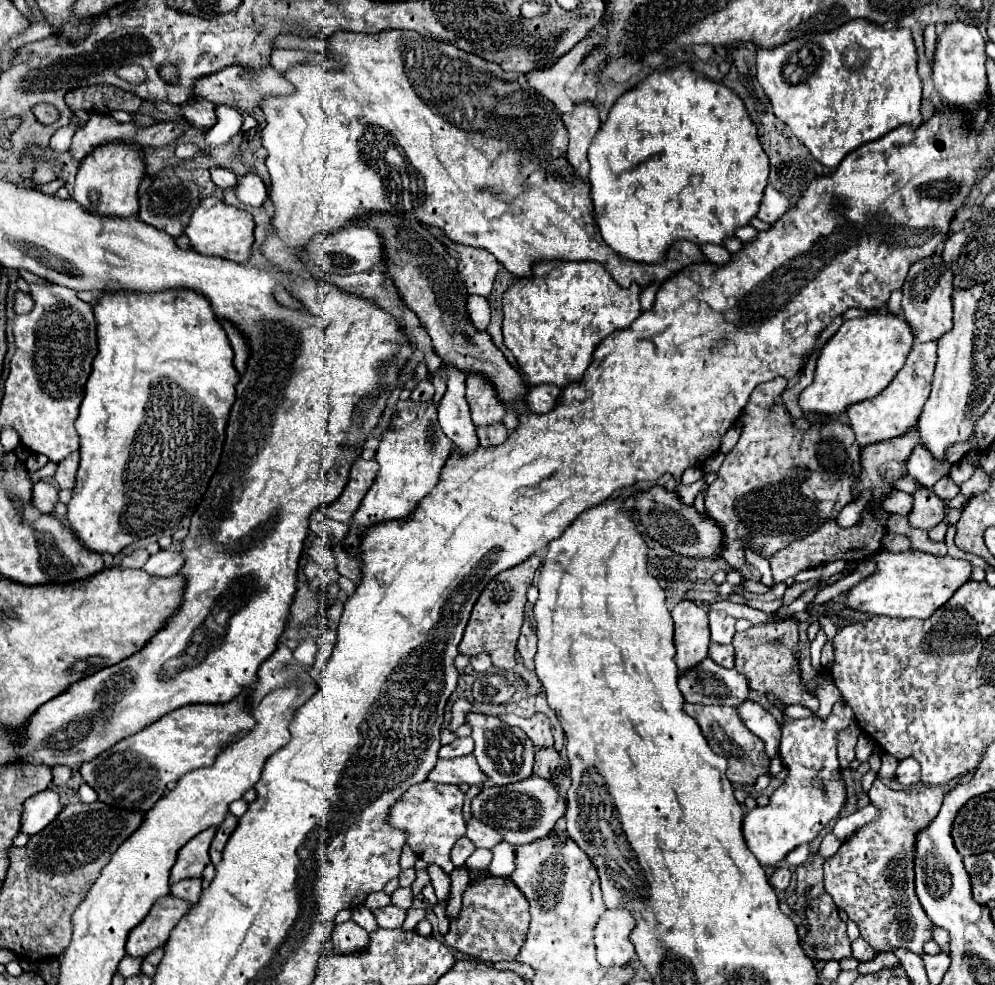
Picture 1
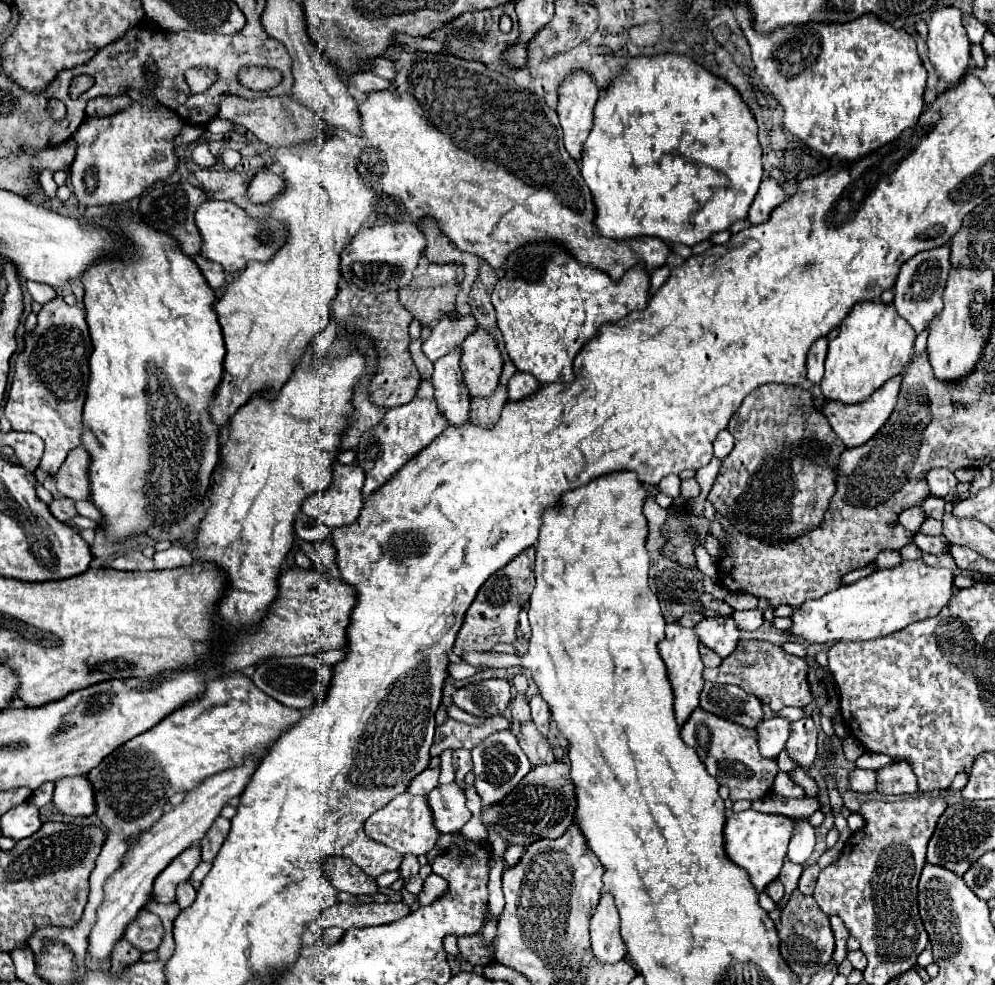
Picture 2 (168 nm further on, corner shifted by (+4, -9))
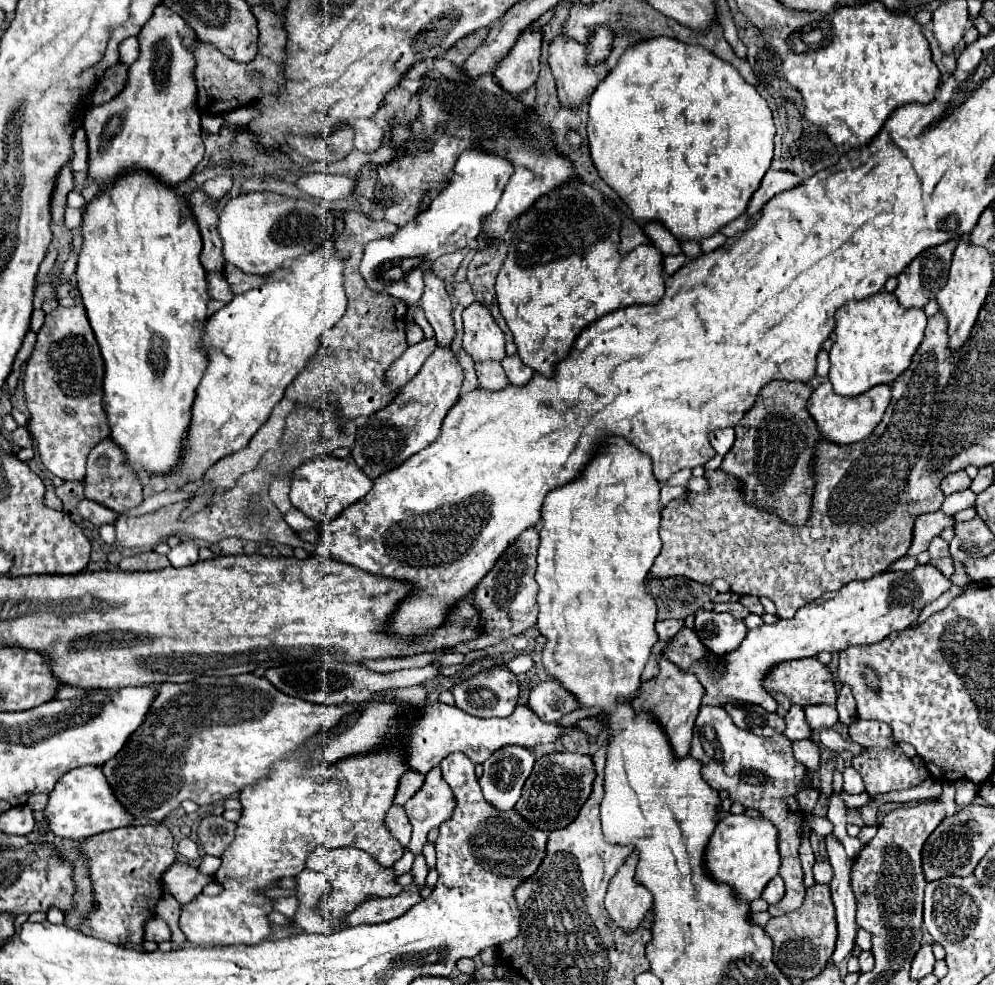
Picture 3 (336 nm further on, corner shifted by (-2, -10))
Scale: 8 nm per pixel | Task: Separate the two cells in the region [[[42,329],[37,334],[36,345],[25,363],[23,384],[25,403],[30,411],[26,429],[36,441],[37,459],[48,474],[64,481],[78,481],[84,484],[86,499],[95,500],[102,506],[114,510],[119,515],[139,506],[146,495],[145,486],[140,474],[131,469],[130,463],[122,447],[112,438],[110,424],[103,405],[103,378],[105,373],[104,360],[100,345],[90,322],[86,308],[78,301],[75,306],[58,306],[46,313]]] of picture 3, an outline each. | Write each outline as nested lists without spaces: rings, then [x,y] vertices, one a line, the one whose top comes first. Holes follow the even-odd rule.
[[[82,302],[68,308],[58,306],[45,317],[23,374],[30,411],[26,429],[36,441],[37,459],[48,474],[83,482],[88,453],[111,433],[103,405],[104,360]]]
[[[109,437],[96,444],[88,453],[83,484],[86,499],[95,500],[102,506],[106,505],[107,508],[114,510],[119,515],[139,506],[146,495],[145,491],[142,492],[142,489],[145,490],[145,486],[140,479],[140,474],[131,469],[122,447]]]

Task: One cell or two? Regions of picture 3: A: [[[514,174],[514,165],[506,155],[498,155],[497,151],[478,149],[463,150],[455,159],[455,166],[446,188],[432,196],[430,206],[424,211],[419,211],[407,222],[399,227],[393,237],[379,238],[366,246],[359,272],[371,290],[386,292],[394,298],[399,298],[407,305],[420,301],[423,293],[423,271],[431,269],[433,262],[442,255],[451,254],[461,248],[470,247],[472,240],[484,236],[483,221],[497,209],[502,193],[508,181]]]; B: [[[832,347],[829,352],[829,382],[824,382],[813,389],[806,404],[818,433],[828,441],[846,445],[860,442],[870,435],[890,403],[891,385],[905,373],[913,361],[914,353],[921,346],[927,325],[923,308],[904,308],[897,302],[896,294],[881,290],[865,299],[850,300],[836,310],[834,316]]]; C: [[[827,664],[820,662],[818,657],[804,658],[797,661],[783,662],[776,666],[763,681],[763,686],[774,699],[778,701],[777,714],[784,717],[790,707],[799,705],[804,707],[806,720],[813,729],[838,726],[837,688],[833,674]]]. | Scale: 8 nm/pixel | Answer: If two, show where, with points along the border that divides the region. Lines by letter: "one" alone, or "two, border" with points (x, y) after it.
A: one
B: two, border (830, 381), (832, 388), (843, 396), (857, 396), (878, 384), (890, 385)
C: two, border (834, 704), (814, 703), (804, 707)

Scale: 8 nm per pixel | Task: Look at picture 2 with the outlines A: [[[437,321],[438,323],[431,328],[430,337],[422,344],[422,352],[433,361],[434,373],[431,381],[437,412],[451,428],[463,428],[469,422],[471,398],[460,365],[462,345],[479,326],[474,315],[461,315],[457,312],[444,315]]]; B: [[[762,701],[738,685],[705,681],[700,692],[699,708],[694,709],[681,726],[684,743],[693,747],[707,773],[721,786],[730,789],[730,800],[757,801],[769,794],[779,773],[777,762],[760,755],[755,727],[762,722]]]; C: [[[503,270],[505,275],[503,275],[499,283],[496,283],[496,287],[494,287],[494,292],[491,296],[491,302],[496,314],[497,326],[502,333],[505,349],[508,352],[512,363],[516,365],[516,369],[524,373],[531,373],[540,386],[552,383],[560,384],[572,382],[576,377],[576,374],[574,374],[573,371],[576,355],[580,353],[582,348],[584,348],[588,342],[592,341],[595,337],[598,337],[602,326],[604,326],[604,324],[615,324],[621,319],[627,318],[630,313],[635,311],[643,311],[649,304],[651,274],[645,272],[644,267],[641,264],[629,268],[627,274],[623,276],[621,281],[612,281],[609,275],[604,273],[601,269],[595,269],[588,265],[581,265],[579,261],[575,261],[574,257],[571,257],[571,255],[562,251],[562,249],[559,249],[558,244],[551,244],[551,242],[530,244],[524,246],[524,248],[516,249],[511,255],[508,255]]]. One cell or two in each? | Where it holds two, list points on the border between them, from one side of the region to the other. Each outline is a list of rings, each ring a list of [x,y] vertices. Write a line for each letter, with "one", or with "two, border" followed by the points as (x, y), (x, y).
A: two, border (460, 354), (452, 351), (440, 356), (433, 362)
B: two, border (698, 708), (726, 719), (754, 730)
C: one

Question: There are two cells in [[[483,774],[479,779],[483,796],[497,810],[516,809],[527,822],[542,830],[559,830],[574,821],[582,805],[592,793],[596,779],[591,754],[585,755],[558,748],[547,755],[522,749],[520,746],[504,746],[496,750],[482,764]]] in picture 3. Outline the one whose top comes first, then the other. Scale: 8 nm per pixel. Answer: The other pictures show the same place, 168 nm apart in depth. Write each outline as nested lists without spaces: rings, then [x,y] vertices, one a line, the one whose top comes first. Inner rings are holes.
[[[504,746],[496,750],[482,764],[484,773],[479,779],[486,801],[497,810],[515,809],[536,760],[536,752],[520,746]]]
[[[561,748],[547,755],[540,754],[515,809],[527,822],[542,830],[559,830],[574,821],[592,793],[594,779],[596,772],[591,754],[585,755]]]

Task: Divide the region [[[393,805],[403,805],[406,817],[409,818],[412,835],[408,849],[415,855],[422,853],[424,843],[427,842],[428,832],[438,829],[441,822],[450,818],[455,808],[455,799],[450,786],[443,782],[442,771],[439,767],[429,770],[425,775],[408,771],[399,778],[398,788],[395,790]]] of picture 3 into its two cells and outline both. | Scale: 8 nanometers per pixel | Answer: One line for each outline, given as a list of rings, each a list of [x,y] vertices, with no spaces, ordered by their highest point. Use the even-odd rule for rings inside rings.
[[[434,767],[425,774],[418,792],[403,805],[412,829],[408,849],[415,855],[422,853],[428,832],[438,829],[441,822],[450,818],[454,808],[455,799],[451,788],[443,782],[439,767]]]
[[[408,771],[399,778],[398,788],[395,790],[393,805],[404,805],[422,787],[425,775]]]

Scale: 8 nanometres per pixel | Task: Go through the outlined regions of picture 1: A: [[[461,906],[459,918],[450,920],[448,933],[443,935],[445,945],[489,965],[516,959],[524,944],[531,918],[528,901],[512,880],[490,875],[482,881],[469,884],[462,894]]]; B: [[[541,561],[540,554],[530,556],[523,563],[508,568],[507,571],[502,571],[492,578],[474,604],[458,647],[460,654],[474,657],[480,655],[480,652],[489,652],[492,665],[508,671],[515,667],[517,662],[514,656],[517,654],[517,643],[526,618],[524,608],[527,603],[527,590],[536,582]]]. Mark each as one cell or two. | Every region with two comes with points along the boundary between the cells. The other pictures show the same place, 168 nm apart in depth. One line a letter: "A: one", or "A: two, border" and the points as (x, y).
A: one
B: one

